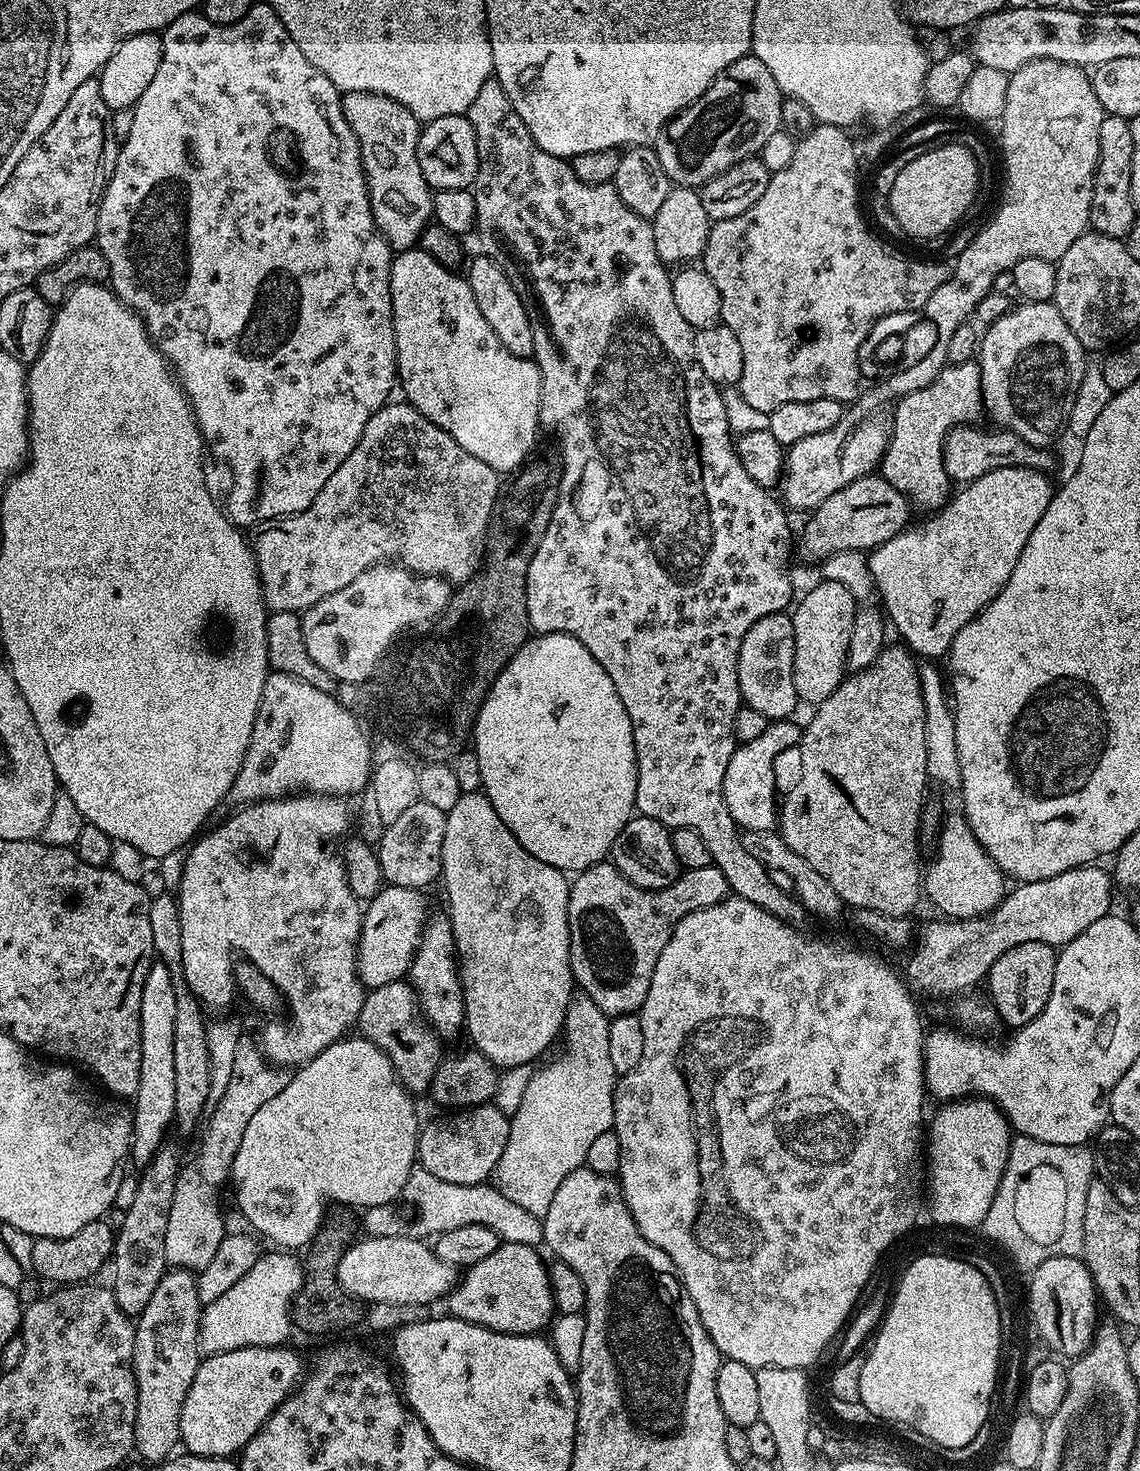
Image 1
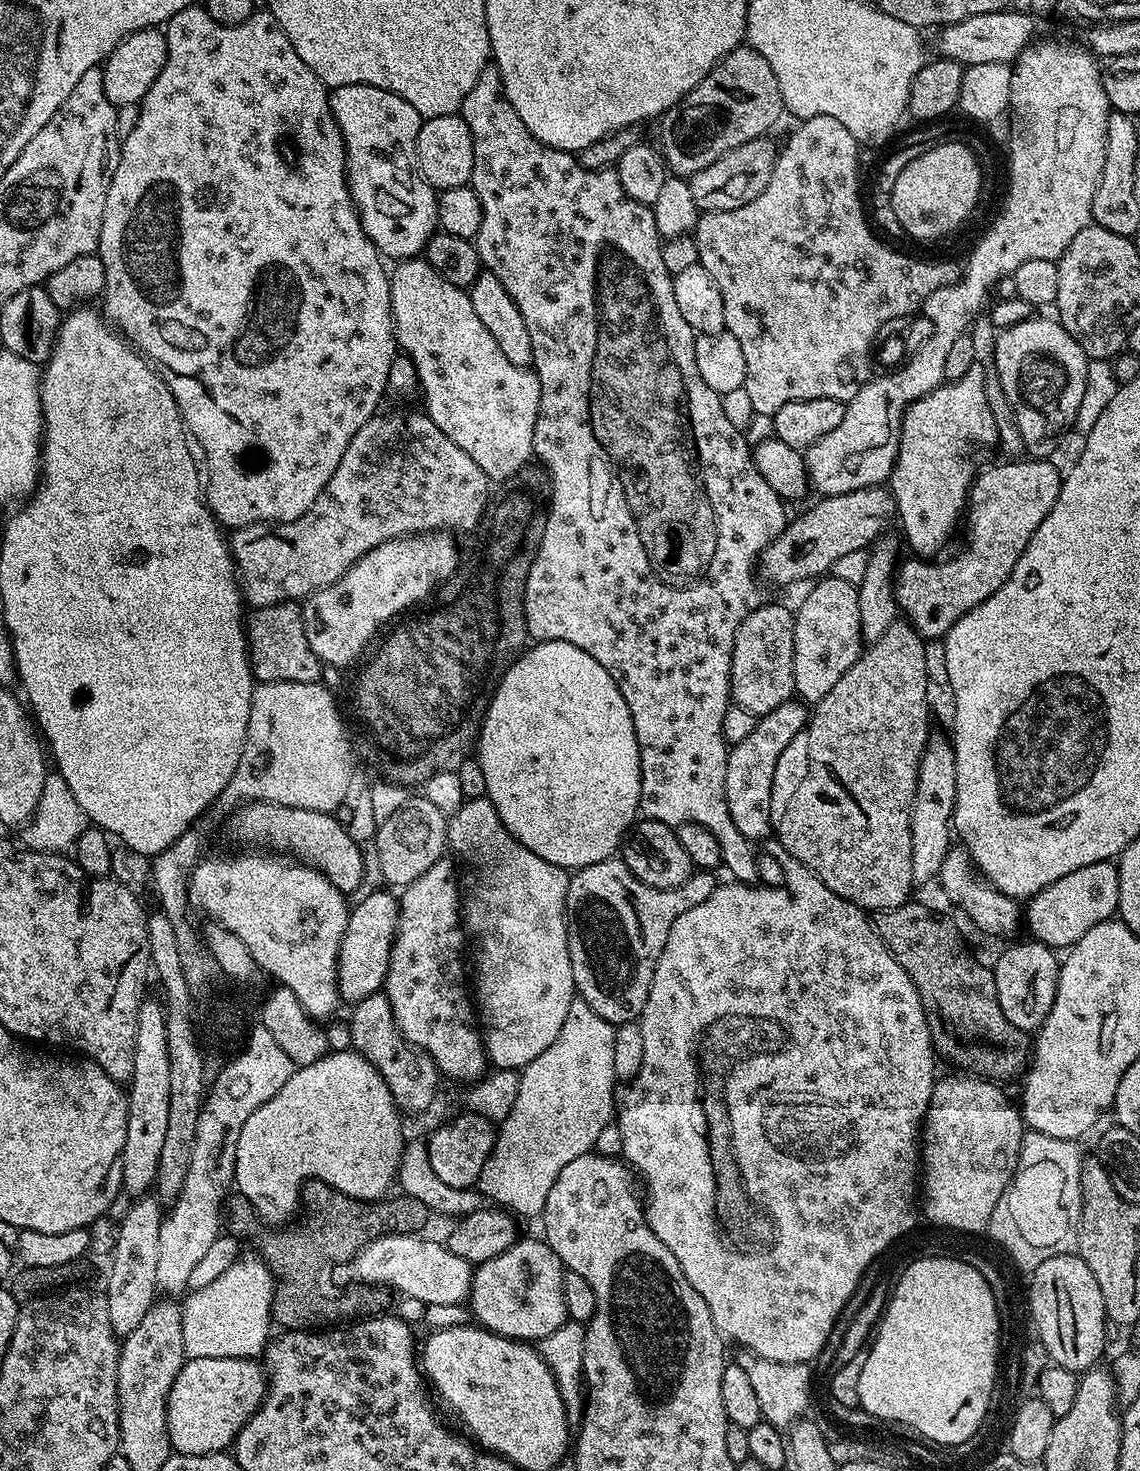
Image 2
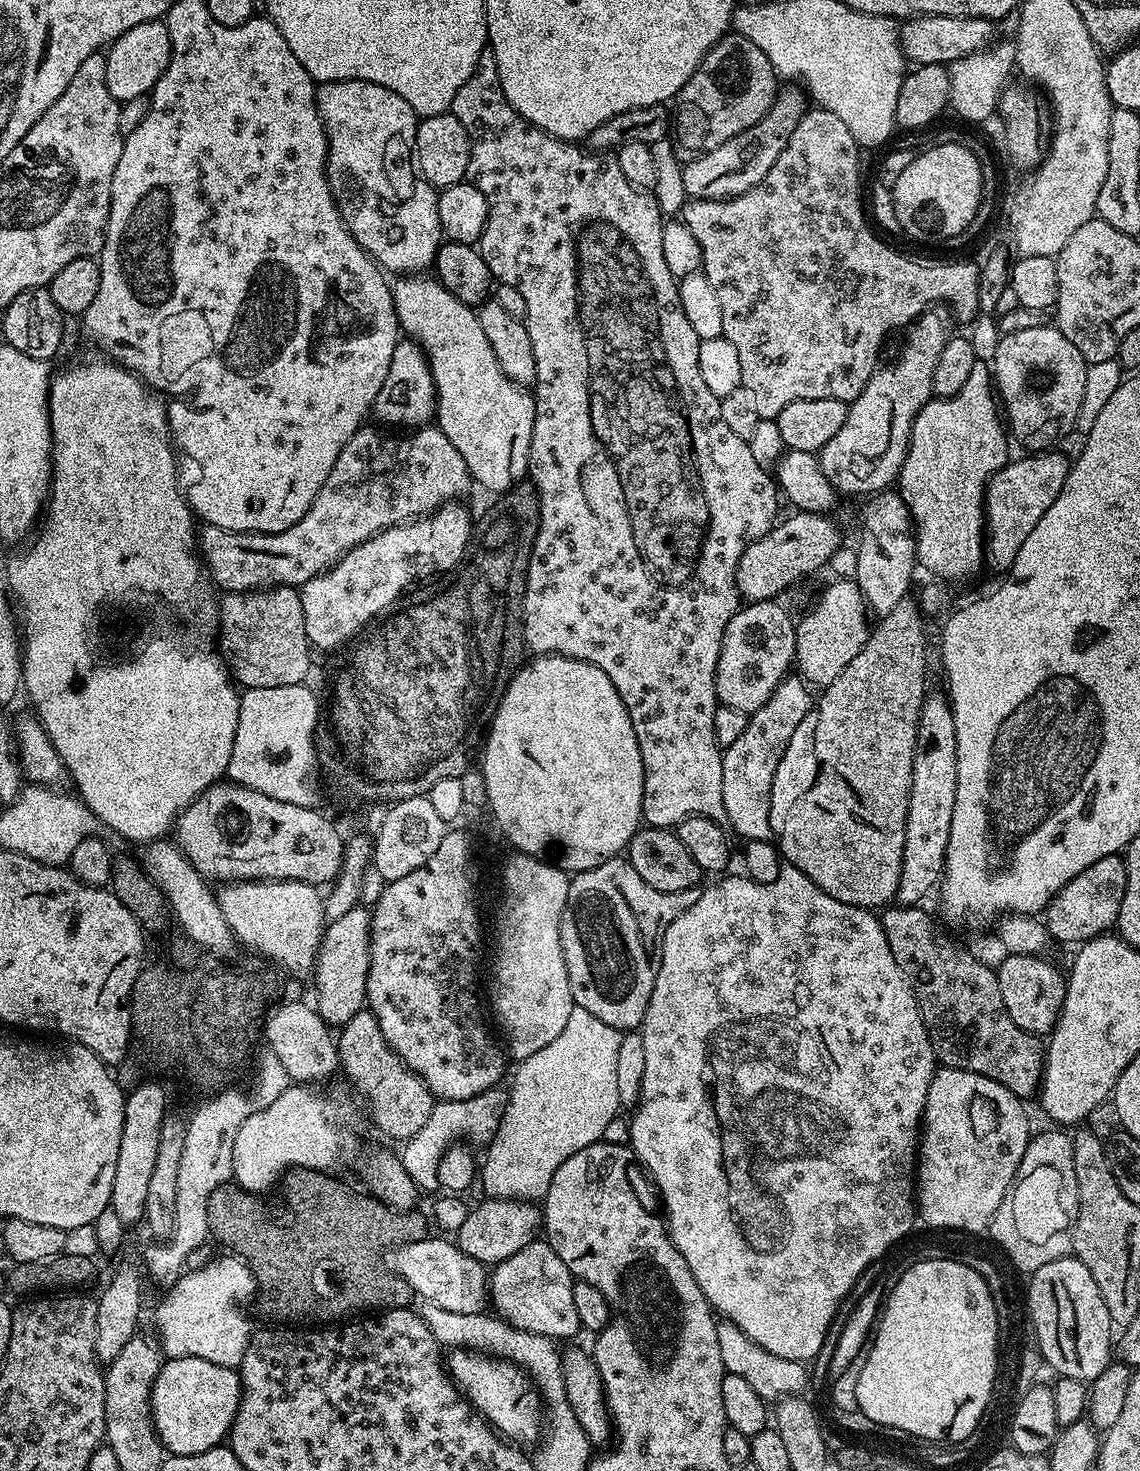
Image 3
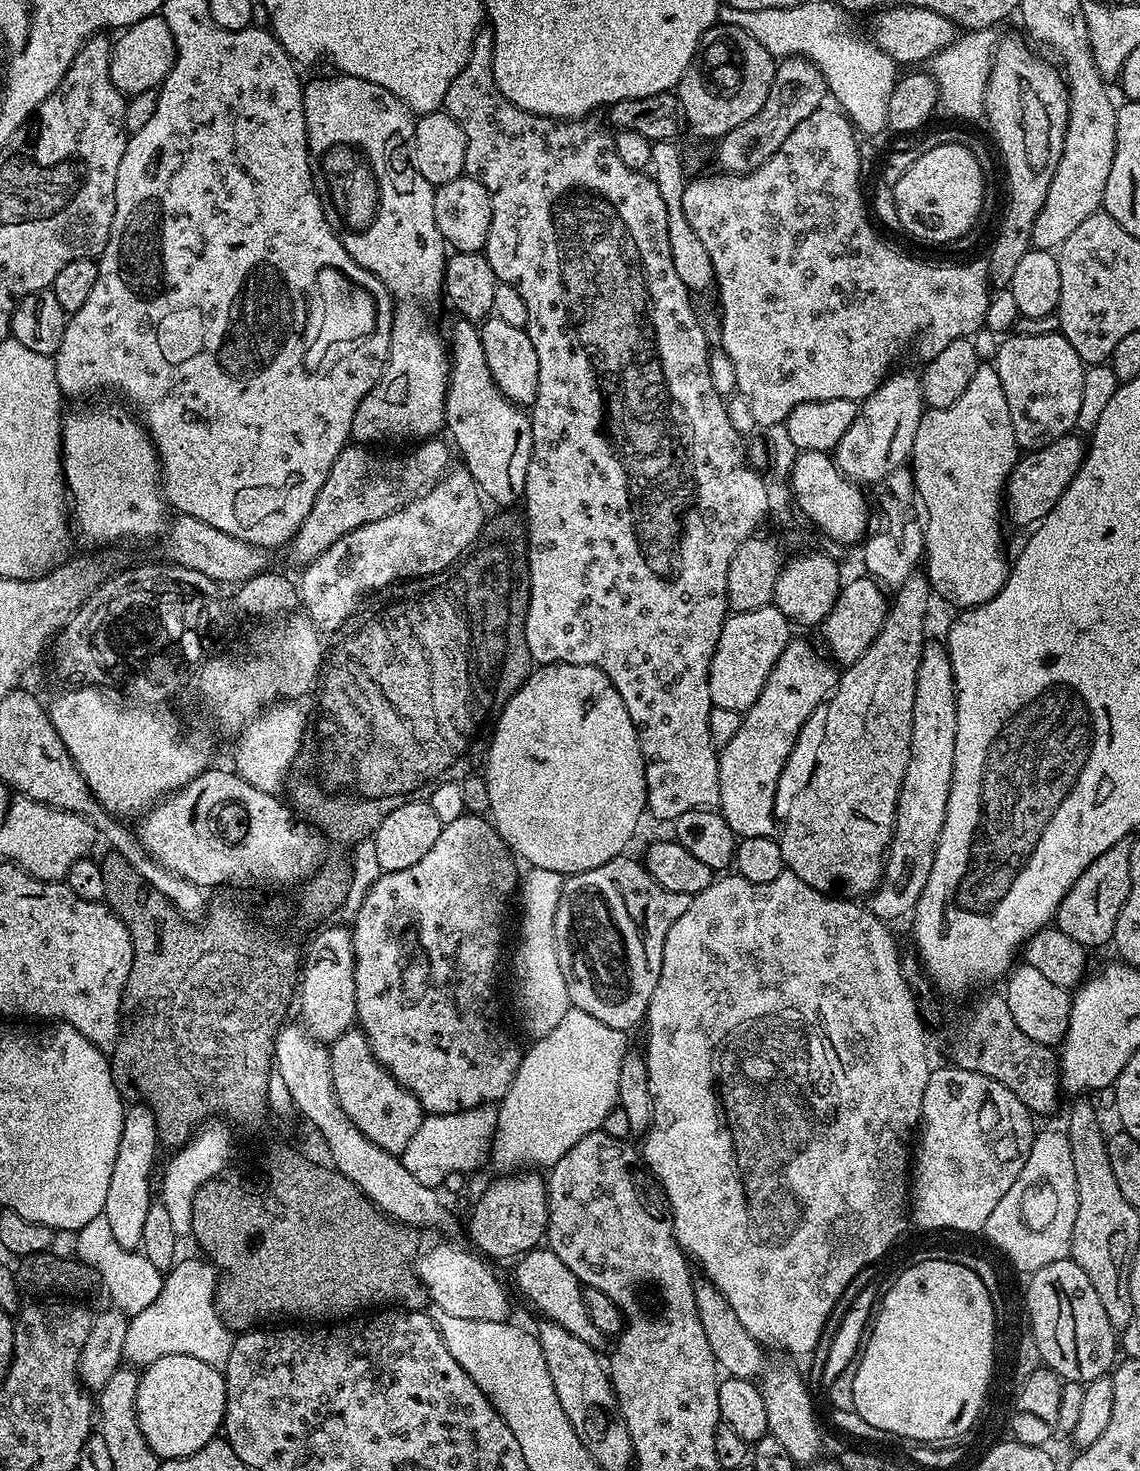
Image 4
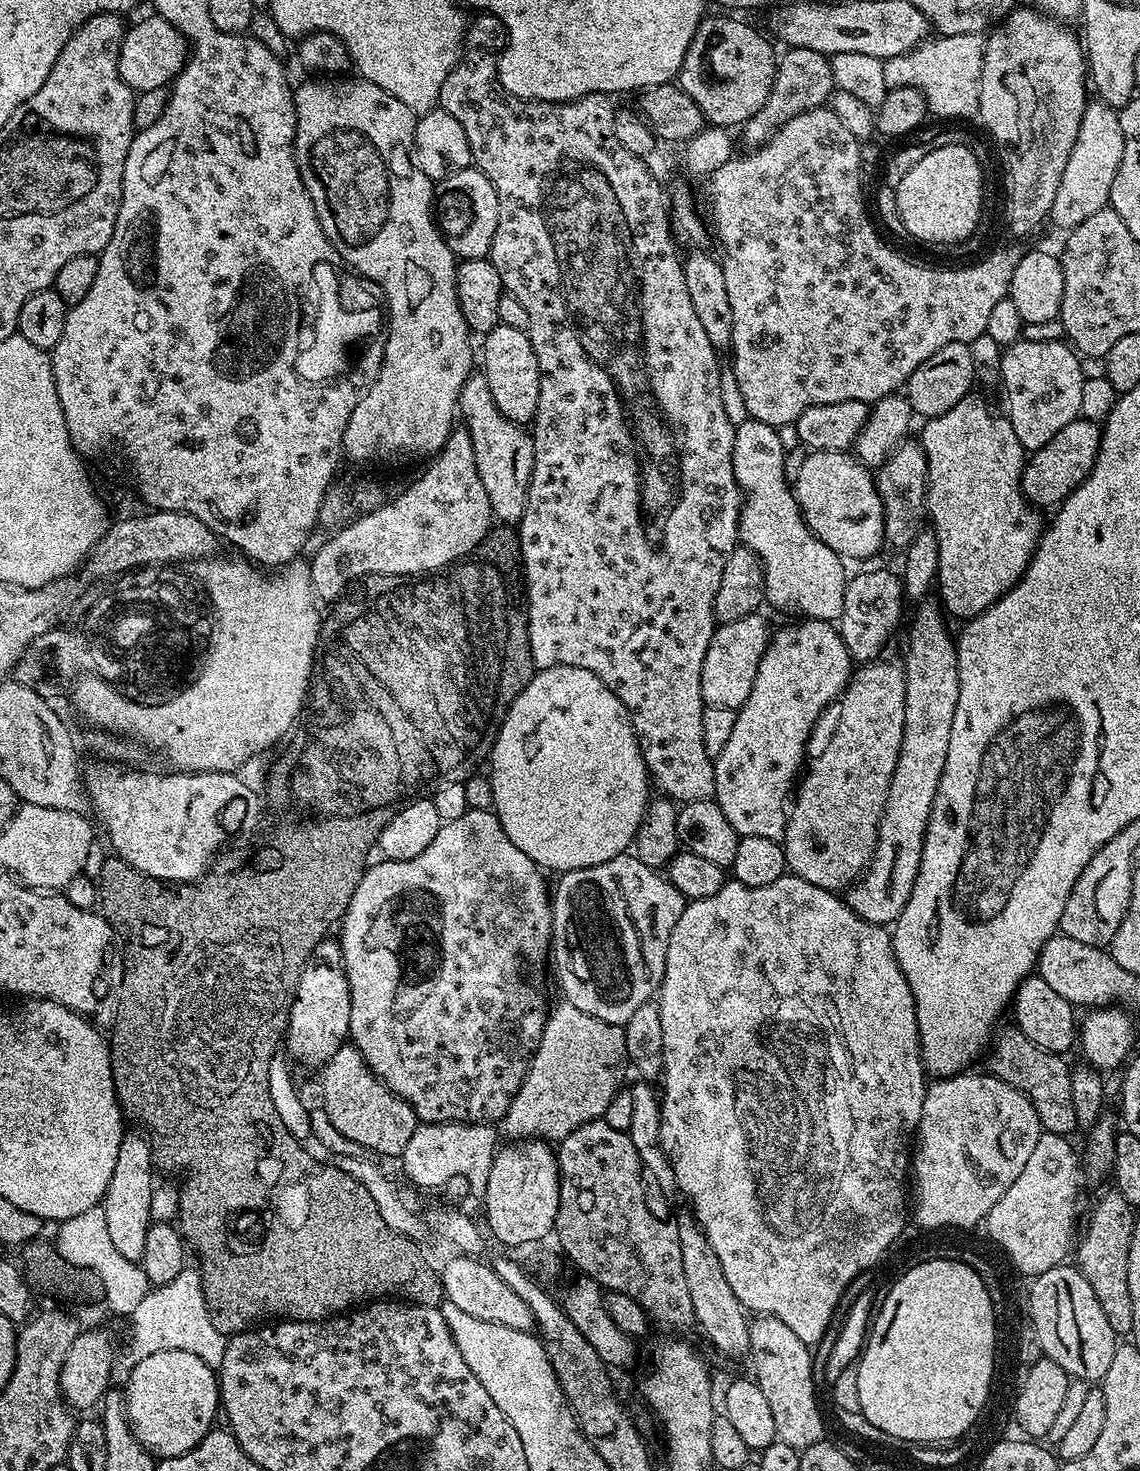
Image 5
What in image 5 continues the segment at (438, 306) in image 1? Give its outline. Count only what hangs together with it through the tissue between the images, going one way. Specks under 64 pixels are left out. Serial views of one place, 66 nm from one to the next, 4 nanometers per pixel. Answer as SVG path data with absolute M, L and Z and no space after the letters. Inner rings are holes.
M482 374L469 376L464 384L464 389L460 392L458 416L474 442L474 462L478 466L478 478L482 478L482 486L486 486L486 498L490 498L493 517L504 526L519 525L526 510L534 466L531 431L507 420L500 413L500 408L494 402L494 394L490 394L490 386Z

